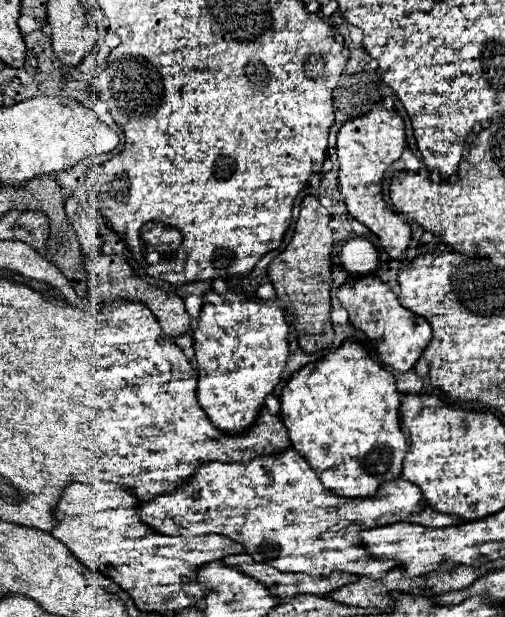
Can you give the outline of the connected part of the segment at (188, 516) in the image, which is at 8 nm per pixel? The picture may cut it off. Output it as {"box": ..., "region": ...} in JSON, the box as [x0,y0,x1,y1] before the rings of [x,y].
{"box":[138,448,466,579],"region":[[[288,448],[278,456],[260,456],[246,462],[208,462],[198,468],[188,484],[178,488],[172,494],[162,494],[150,502],[142,502],[138,506],[140,518],[154,528],[158,534],[166,536],[194,536],[194,534],[222,534],[234,542],[240,542],[246,552],[262,564],[270,564],[280,572],[304,572],[304,574],[330,574],[330,572],[348,572],[356,575],[375,575],[379,579],[388,571],[398,567],[392,560],[376,560],[362,544],[360,532],[394,524],[394,522],[414,522],[422,526],[454,526],[466,520],[458,520],[458,516],[446,516],[428,506],[426,498],[418,490],[416,484],[398,478],[396,482],[382,484],[380,492],[384,496],[372,498],[342,498],[332,494],[318,480],[316,472],[310,464],[294,450]]]}

